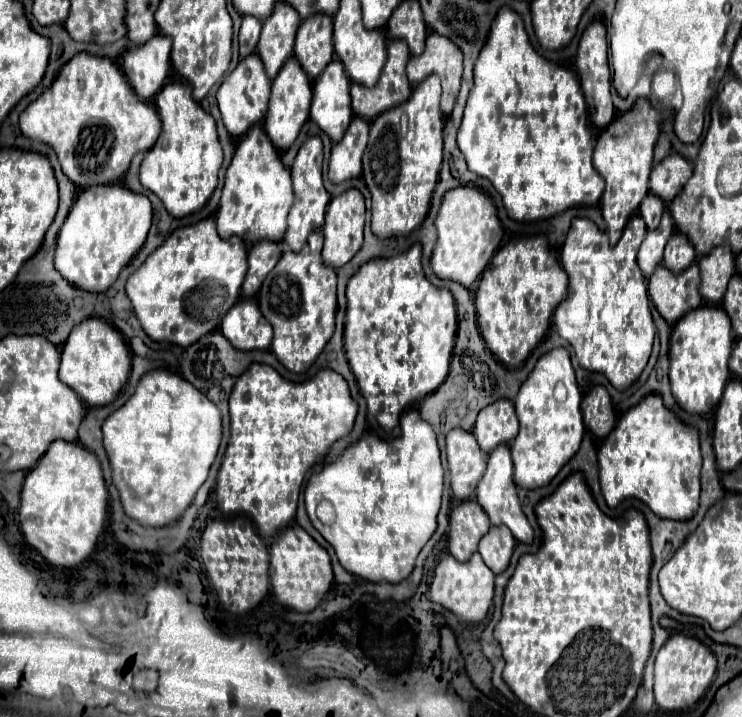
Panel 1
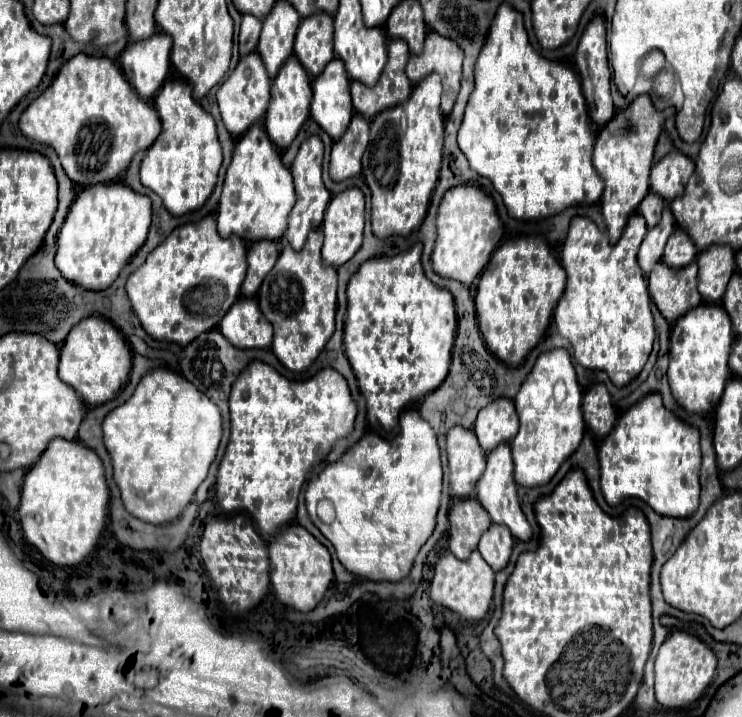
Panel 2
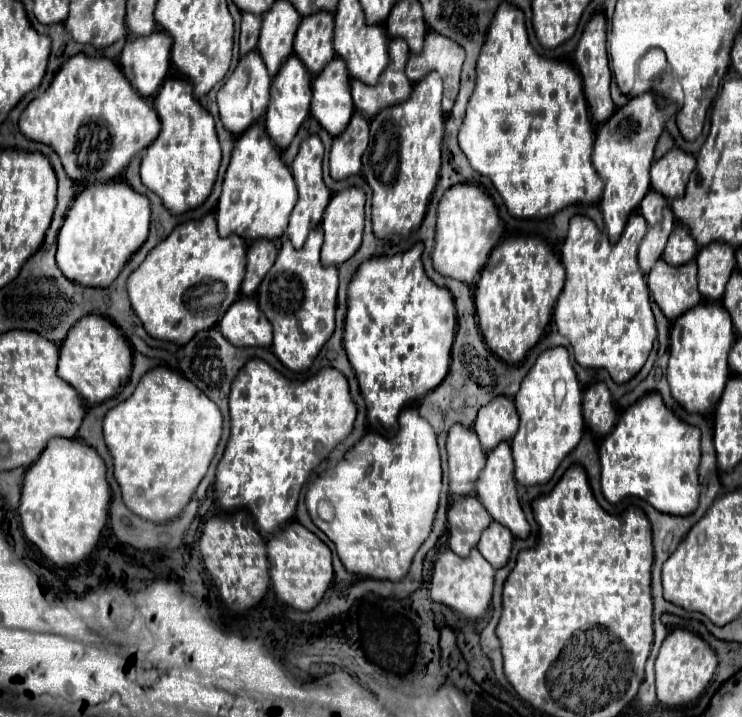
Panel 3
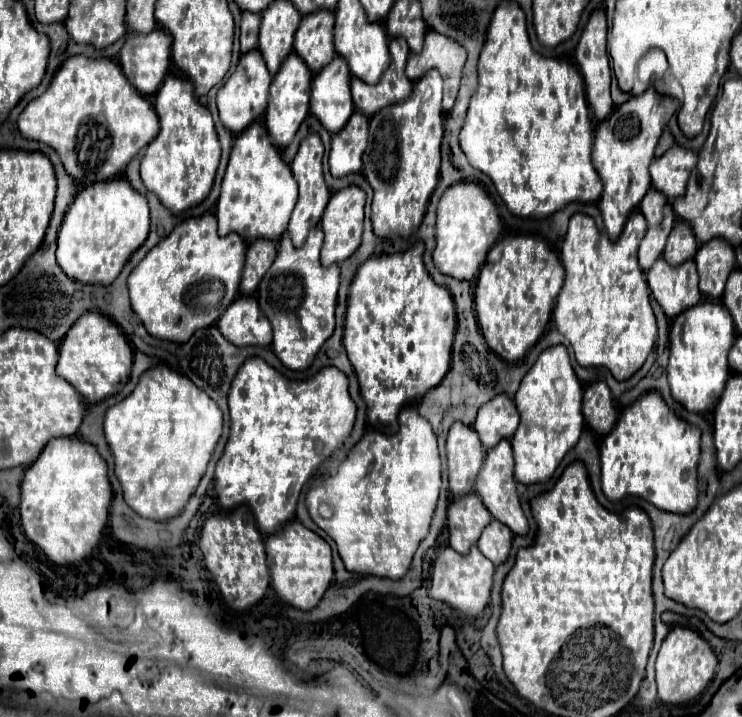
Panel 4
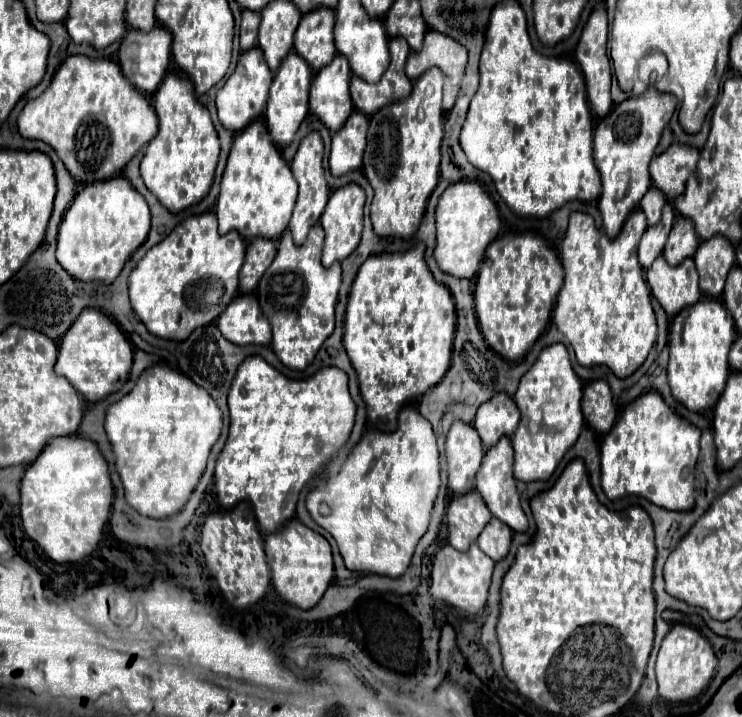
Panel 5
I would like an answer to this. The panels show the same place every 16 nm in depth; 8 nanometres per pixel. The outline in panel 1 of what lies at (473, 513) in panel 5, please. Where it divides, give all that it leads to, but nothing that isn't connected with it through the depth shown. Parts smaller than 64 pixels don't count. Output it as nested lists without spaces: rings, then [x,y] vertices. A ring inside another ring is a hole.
[[[476,500],[456,502],[450,510],[450,552],[466,562],[478,550],[478,542],[490,526],[488,514]]]

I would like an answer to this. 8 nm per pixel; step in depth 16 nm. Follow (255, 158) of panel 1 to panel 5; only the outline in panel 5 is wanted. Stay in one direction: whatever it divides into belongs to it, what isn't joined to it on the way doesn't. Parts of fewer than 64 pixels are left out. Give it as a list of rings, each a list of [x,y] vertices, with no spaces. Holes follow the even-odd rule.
[[[262,118],[250,122],[244,130],[234,136],[226,168],[220,182],[220,194],[216,200],[216,218],[220,234],[238,230],[244,238],[264,236],[276,240],[290,222],[292,206],[296,200],[298,184],[292,176],[290,166],[280,156],[276,144],[268,136],[268,128]]]

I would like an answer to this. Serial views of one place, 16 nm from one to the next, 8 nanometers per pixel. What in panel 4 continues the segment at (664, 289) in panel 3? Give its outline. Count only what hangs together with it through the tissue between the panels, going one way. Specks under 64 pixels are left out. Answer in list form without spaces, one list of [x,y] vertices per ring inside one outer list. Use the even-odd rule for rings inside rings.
[[[660,256],[646,272],[646,280],[652,296],[658,300],[668,318],[678,316],[684,308],[690,308],[702,300],[694,260],[684,260],[680,266],[672,268]]]

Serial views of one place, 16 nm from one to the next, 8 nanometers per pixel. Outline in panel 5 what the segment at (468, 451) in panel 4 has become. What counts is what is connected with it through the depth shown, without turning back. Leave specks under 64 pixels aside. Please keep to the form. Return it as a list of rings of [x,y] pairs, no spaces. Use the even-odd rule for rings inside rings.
[[[454,422],[446,436],[448,488],[454,494],[474,490],[474,478],[484,458],[482,440],[472,424]]]

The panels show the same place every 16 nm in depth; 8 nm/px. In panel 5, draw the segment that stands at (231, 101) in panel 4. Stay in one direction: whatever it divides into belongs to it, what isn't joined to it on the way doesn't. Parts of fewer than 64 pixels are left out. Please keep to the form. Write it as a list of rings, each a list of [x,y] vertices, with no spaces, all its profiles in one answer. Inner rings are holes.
[[[254,46],[246,52],[242,52],[234,72],[228,76],[228,80],[216,94],[216,110],[218,110],[218,120],[222,122],[222,126],[232,132],[238,132],[240,128],[244,128],[244,124],[256,120],[264,112],[270,82],[272,82],[272,72],[268,70],[268,64],[266,64],[260,48]]]

